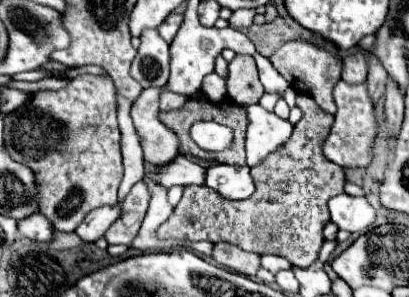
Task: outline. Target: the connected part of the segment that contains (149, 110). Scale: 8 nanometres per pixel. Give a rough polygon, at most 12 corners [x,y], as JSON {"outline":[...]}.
{"outline":[[145,89],[131,107],[145,161],[179,155],[177,137],[159,121],[159,91]]}

